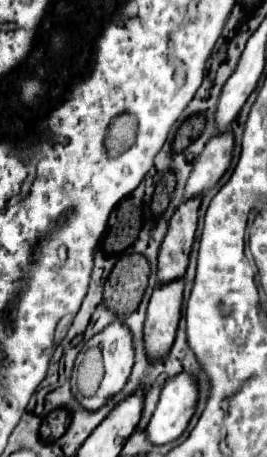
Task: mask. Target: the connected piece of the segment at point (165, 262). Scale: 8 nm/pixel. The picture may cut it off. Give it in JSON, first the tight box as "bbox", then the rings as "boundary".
{"bbox":[158,194,202,282],"boundary":[[[202,194],[184,200],[170,220],[168,234],[162,242],[160,256],[158,256],[160,282],[182,278],[186,272],[188,254],[192,250],[192,242],[198,226],[200,200],[202,200]]]}

